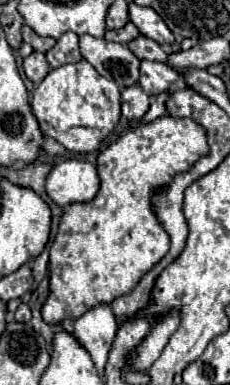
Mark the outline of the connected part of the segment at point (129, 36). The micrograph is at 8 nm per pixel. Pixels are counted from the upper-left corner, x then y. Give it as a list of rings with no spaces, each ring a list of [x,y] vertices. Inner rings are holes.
[[[127,22],[123,28],[119,30],[109,30],[105,34],[105,40],[111,40],[111,42],[119,42],[119,44],[129,44],[131,40],[135,40],[139,36],[139,30],[135,24]]]

